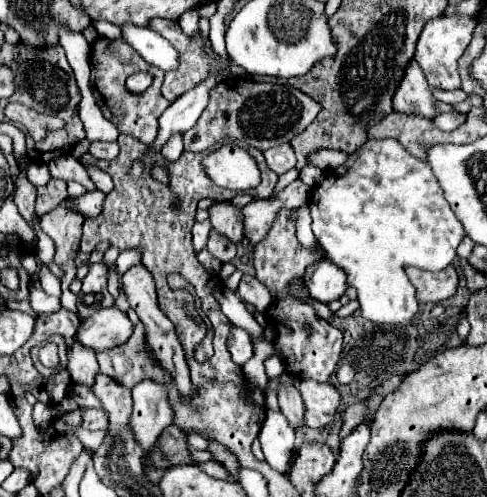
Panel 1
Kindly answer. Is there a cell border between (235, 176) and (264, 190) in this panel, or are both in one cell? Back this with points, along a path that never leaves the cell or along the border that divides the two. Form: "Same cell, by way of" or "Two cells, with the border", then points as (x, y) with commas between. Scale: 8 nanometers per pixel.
Two cells, with the border (239, 143), (240, 146), (246, 149), (256, 160), (257, 165), (261, 171), (261, 183), (258, 185), (258, 187), (249, 190), (248, 192)

